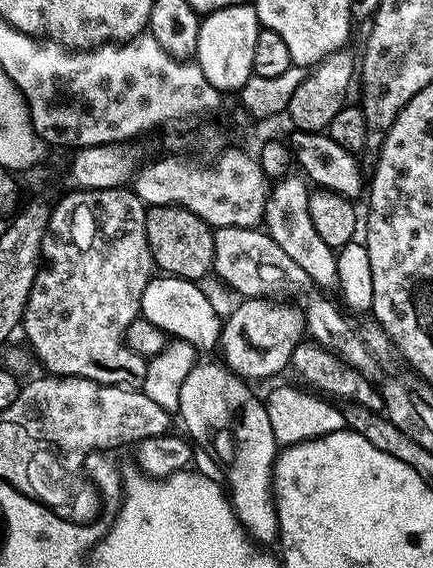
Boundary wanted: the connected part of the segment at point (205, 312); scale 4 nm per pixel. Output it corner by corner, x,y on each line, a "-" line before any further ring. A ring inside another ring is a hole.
156,275
150,279
141,296
141,316
167,336
189,342
197,352
215,350
221,342
224,323
202,287
182,277

